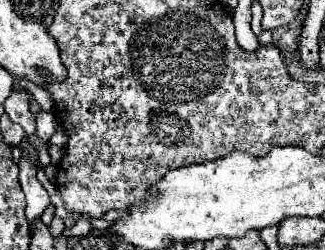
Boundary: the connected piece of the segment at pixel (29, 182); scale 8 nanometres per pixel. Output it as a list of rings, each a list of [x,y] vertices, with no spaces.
[[[22,142],[22,148],[28,150],[28,154],[22,156],[22,160],[18,164],[20,166],[20,184],[26,194],[26,202],[28,202],[26,204],[26,218],[28,218],[28,222],[36,222],[44,214],[44,210],[48,208],[50,196],[36,178],[36,164],[38,164],[36,150],[26,142]]]

